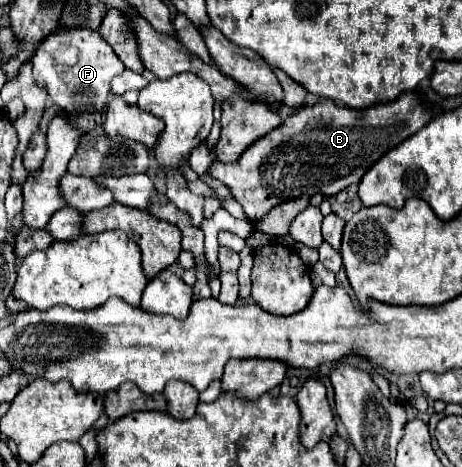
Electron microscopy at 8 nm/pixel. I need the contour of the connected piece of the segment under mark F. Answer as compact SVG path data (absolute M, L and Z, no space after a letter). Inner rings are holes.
M86 28L52 34L34 52L32 66L38 86L46 88L52 104L60 112L70 116L78 112L106 110L110 82L114 76L120 74L120 70L124 70L124 64L120 62L120 58L116 58L112 46L108 46L98 32L90 32Z

